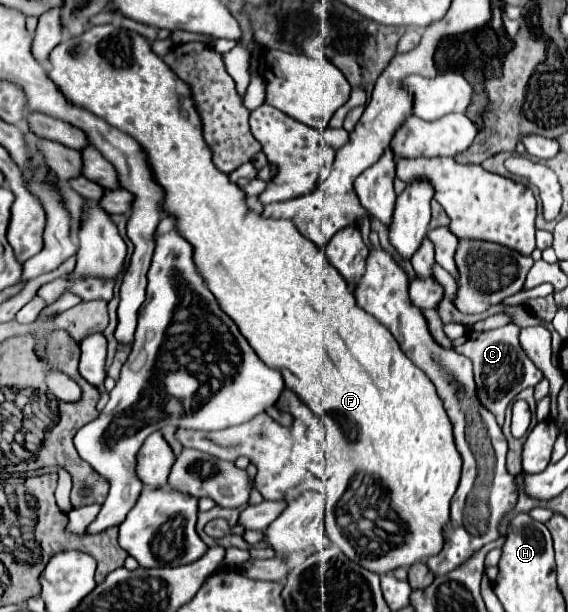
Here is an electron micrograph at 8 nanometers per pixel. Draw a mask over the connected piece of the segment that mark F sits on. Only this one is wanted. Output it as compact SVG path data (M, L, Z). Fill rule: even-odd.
M116 24L92 26L82 36L64 40L50 52L48 78L58 86L58 90L64 94L64 98L70 104L80 106L80 108L92 112L94 116L106 120L110 126L126 132L128 136L132 136L142 146L142 150L146 152L146 160L150 164L150 172L152 172L156 184L162 184L162 190L164 190L162 210L164 210L164 214L174 216L174 220L178 224L176 226L178 234L184 236L184 240L190 242L190 246L194 250L196 268L198 268L200 276L204 278L204 282L208 284L210 292L216 296L220 308L236 322L242 336L248 340L248 344L258 354L258 358L262 362L266 362L270 368L278 370L284 378L286 388L296 392L302 398L302 402L306 402L306 406L318 416L320 424L326 430L326 480L324 480L324 484L326 484L326 534L328 534L328 538L350 560L354 560L356 564L362 564L362 568L372 570L376 574L390 572L398 566L410 568L410 564L426 562L430 556L438 554L442 550L442 544L444 544L442 526L450 520L450 500L452 500L452 496L458 488L462 460L458 456L458 450L454 448L452 428L450 428L450 420L444 412L442 400L438 398L436 388L428 380L428 376L422 370L418 370L410 362L410 358L404 356L404 352L400 350L394 336L374 316L370 316L368 312L364 312L356 304L356 298L354 298L350 286L346 284L342 274L334 266L330 266L324 250L320 250L312 240L306 240L296 230L292 220L276 220L276 218L266 220L262 214L256 214L254 210L250 210L246 206L244 190L238 184L230 182L228 174L220 172L212 162L212 152L210 152L210 148L208 148L208 144L202 136L202 120L198 116L198 110L196 110L190 88L164 64L164 60L160 56L156 56L152 52L150 42L144 36L140 36L138 32L120 28Z

